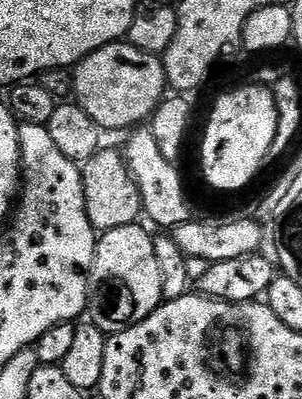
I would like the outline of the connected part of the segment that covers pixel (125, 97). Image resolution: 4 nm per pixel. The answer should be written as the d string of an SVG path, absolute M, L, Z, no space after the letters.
M126 40L111 42L108 46L87 54L81 62L76 63L72 74L72 89L76 105L81 106L105 131L124 129L127 131L129 128L139 127L143 123L140 122L143 118L144 121L151 119L152 113L165 97L164 64L157 55L142 52Z

